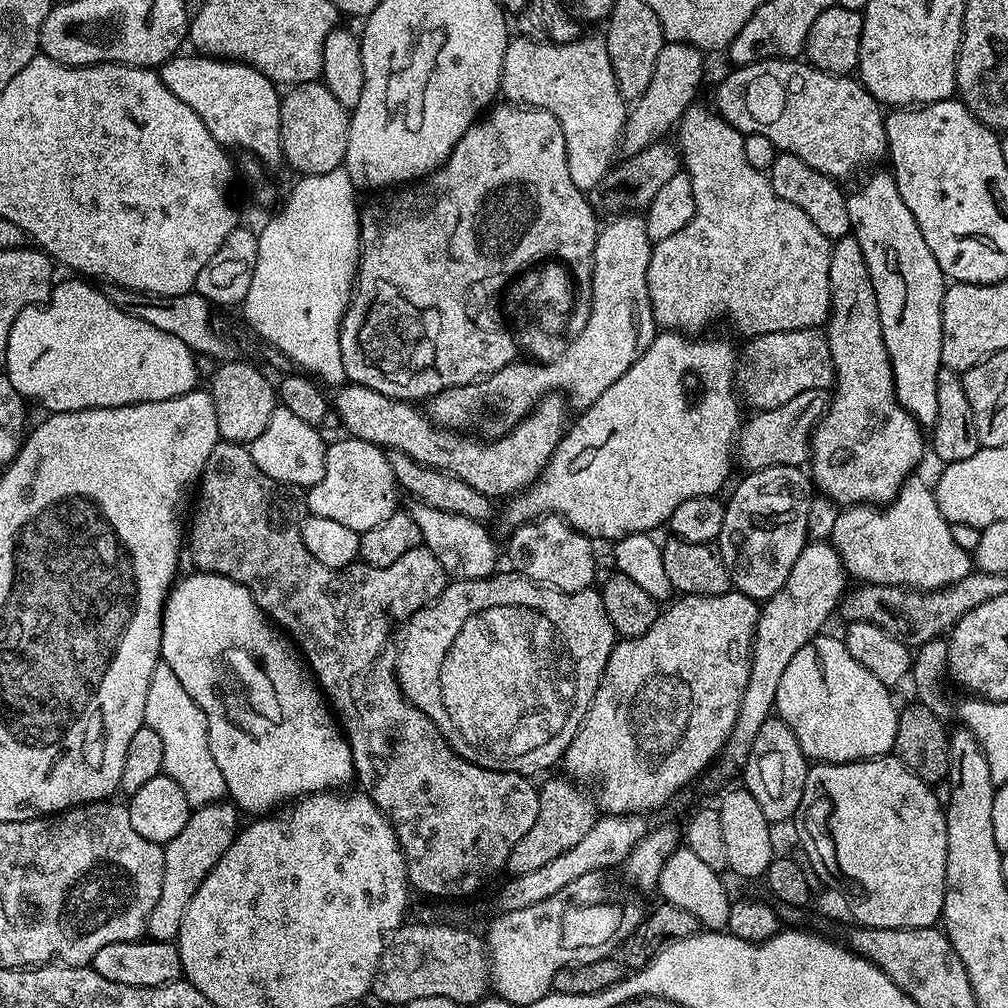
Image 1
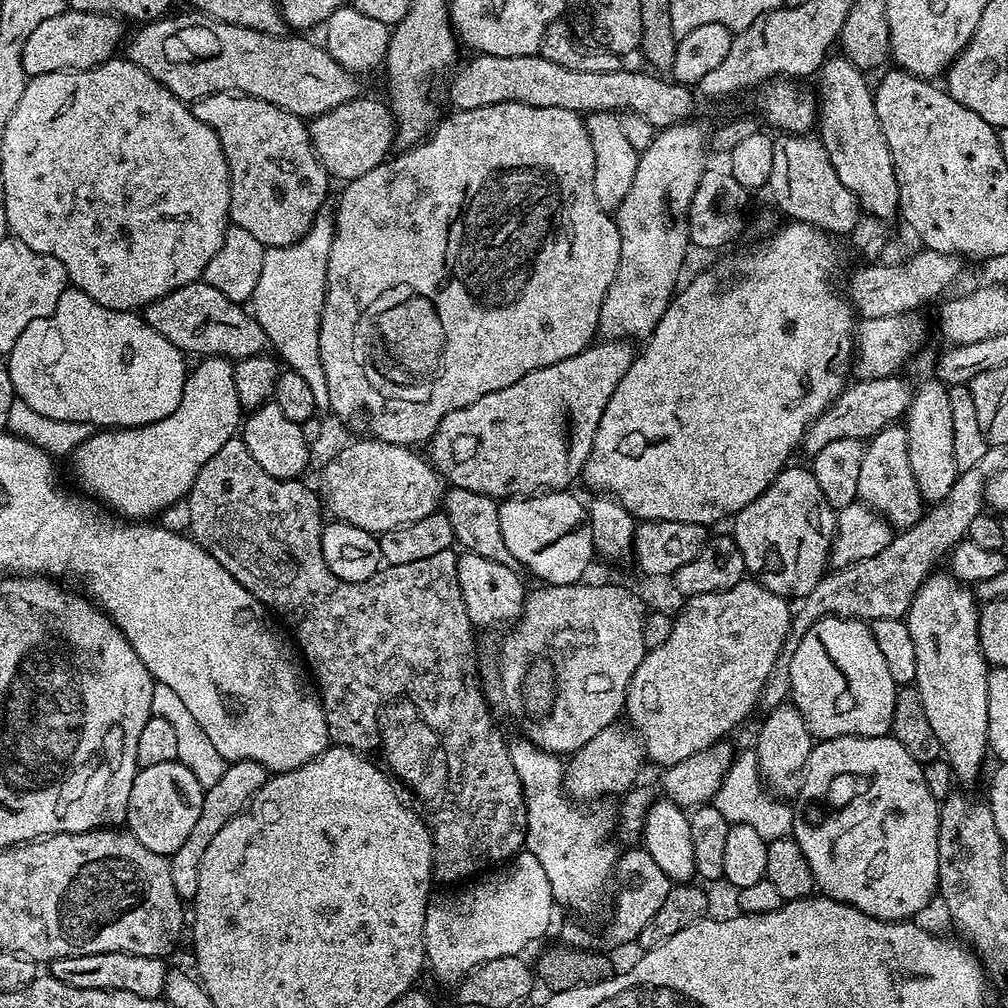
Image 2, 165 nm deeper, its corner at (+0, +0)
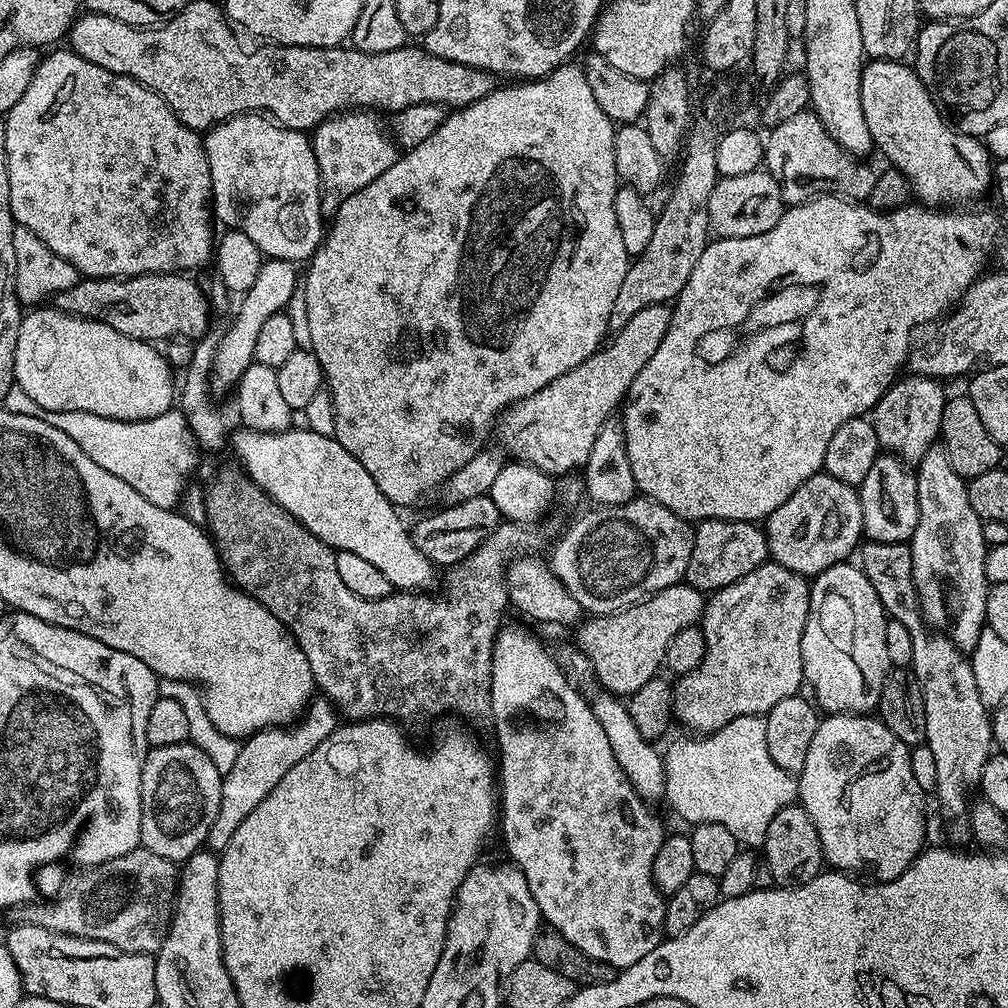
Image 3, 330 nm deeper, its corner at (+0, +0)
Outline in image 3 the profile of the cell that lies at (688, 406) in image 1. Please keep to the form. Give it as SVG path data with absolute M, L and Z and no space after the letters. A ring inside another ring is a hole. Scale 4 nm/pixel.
M825 194L807 200L805 204L794 204L785 207L782 218L778 218L776 225L762 234L754 234L750 238L716 238L709 242L706 250L702 250L702 258L698 258L698 266L694 266L694 271L690 274L690 282L686 282L686 286L680 291L680 295L676 297L671 305L670 330L666 330L666 338L662 338L662 346L658 346L658 350L654 350L654 358L650 358L650 362L646 362L646 366L642 366L638 378L634 378L634 382L630 386L630 390L622 405L626 454L630 458L630 470L634 470L634 482L636 483L637 493L641 497L666 506L666 510L678 514L683 520L689 522L699 522L701 520L767 521L768 516L774 514L774 510L778 510L778 506L782 506L782 502L786 502L786 498L790 498L790 494L794 494L794 490L798 490L798 486L802 486L802 482L806 482L811 476L815 476L817 472L823 469L824 459L826 458L826 446L830 446L830 438L834 438L834 433L838 431L838 426L842 426L842 422L846 422L850 418L868 416L872 409L875 408L877 402L884 397L886 390L896 383L902 369L905 367L909 351L914 344L912 331L919 324L928 324L931 320L933 322L939 321L941 317L951 312L964 299L968 287L976 283L985 271L984 263L987 262L988 255L991 252L993 255L994 249L997 247L1002 225L996 221L996 216L992 212L960 211L964 210L937 210L935 207L921 206L916 202L909 202L903 208L877 211L877 209L864 202Z

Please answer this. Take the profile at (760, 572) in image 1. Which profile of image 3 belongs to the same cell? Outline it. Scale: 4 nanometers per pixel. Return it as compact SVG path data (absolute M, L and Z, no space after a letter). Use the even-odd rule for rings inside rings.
M821 470L811 476L766 521L768 554L775 563L805 578L814 578L834 564L845 563L864 536L859 491Z

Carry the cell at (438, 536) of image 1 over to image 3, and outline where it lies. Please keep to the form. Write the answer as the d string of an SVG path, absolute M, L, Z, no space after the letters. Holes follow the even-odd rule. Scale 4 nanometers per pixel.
M507 626L501 627L497 631L496 640L492 647L492 714L490 720L491 723L496 723L496 744L500 747L500 760L498 756L498 812L502 817L502 828L504 824L504 848L508 851L507 859L515 864L517 868L520 868L522 874L526 874L526 884L530 886L530 894L534 894L534 902L538 906L543 923L547 927L558 930L562 934L562 938L566 938L566 942L574 942L574 946L578 946L578 950L582 950L582 954L590 954L590 958L594 958L598 962L606 962L617 970L623 970L634 966L634 962L642 962L642 958L646 958L646 954L650 954L650 950L657 948L662 939L666 896L665 893L660 891L660 887L653 882L652 871L654 870L654 858L658 858L658 850L664 844L666 829L664 829L663 822L652 813L653 805L636 793L634 786L626 778L622 766L618 766L618 758L614 758L614 750L610 750L610 738L606 738L606 730L602 730L602 722L598 722L598 718L594 718L591 703L579 691L583 692L573 681L568 679L568 675L560 669L557 657L553 653L552 656L548 653L547 646L534 633L527 632L524 628L507 628Z

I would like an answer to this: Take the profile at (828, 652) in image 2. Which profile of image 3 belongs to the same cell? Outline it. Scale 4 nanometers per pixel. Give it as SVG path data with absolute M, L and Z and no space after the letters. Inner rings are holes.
M845 562L842 564L834 564L827 568L825 572L819 572L819 574L811 581L810 610L808 611L808 617L806 618L806 630L802 634L802 662L804 663L804 679L807 687L812 687L813 694L811 693L811 695L814 697L815 703L819 705L825 713L868 714L879 705L882 686L886 682L886 678L890 671L888 655L886 654L886 626L888 625L888 621L889 617L885 613L882 602L874 590L874 586L870 586L870 578L866 578L864 569L857 566L855 563Z

